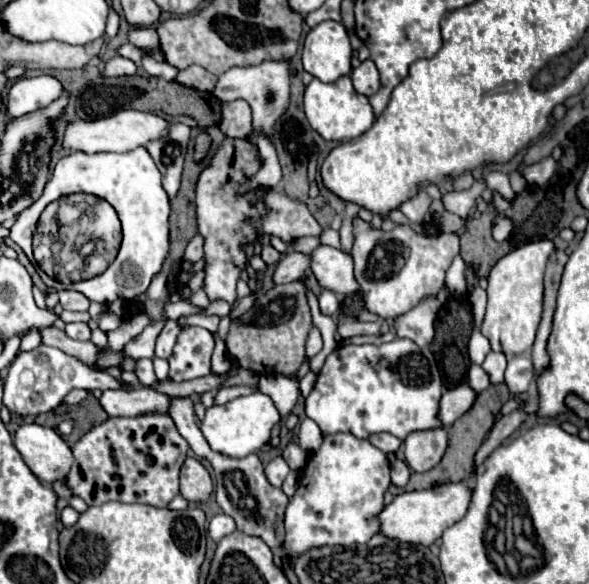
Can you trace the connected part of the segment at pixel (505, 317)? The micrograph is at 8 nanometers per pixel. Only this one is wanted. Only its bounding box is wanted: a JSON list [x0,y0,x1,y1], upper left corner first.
[481,240,555,358]

